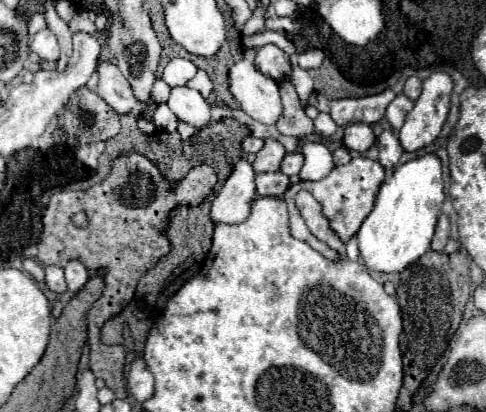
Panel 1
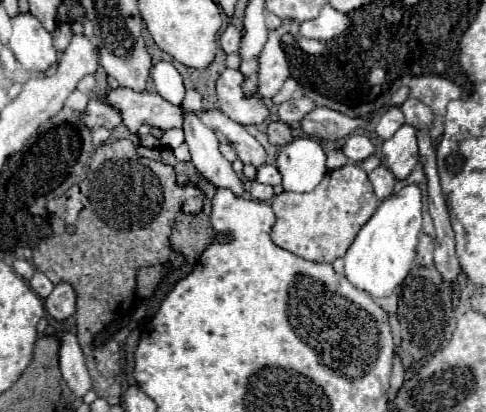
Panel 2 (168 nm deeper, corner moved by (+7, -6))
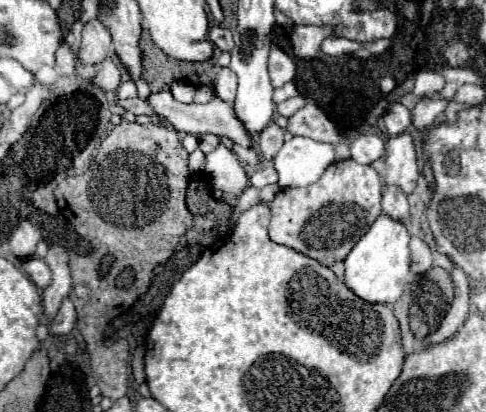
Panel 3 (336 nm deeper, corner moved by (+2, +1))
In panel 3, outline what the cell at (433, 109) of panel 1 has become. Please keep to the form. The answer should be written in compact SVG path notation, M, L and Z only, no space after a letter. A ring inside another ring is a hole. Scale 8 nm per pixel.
M400 133L398 137L386 139L386 183L398 185L406 195L414 191L416 179L420 175L414 137L410 133Z

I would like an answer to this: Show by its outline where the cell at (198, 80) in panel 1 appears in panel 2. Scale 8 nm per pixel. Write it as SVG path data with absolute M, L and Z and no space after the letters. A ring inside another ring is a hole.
M187 90L183 108L185 108L185 110L191 110L191 112L199 112L199 110L201 110L201 96L199 96L195 90Z

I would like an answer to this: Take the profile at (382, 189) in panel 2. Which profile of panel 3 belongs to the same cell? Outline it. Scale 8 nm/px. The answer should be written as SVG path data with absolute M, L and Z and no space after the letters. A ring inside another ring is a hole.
M384 185L382 193L382 211L392 219L408 223L408 199L396 185Z

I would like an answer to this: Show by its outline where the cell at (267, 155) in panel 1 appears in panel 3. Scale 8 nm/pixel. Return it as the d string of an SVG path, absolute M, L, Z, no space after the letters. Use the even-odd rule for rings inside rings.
M158 91L158 93L152 93L146 99L146 103L154 109L154 113L158 117L166 119L176 131L184 131L184 133L192 133L192 135L214 133L218 137L228 137L232 143L238 143L248 149L252 149L256 145L254 137L250 137L250 133L246 133L246 129L242 129L242 121L238 121L238 117L234 117L234 107L218 97L214 97L214 101L198 105L198 103L180 103L172 97L170 91Z

